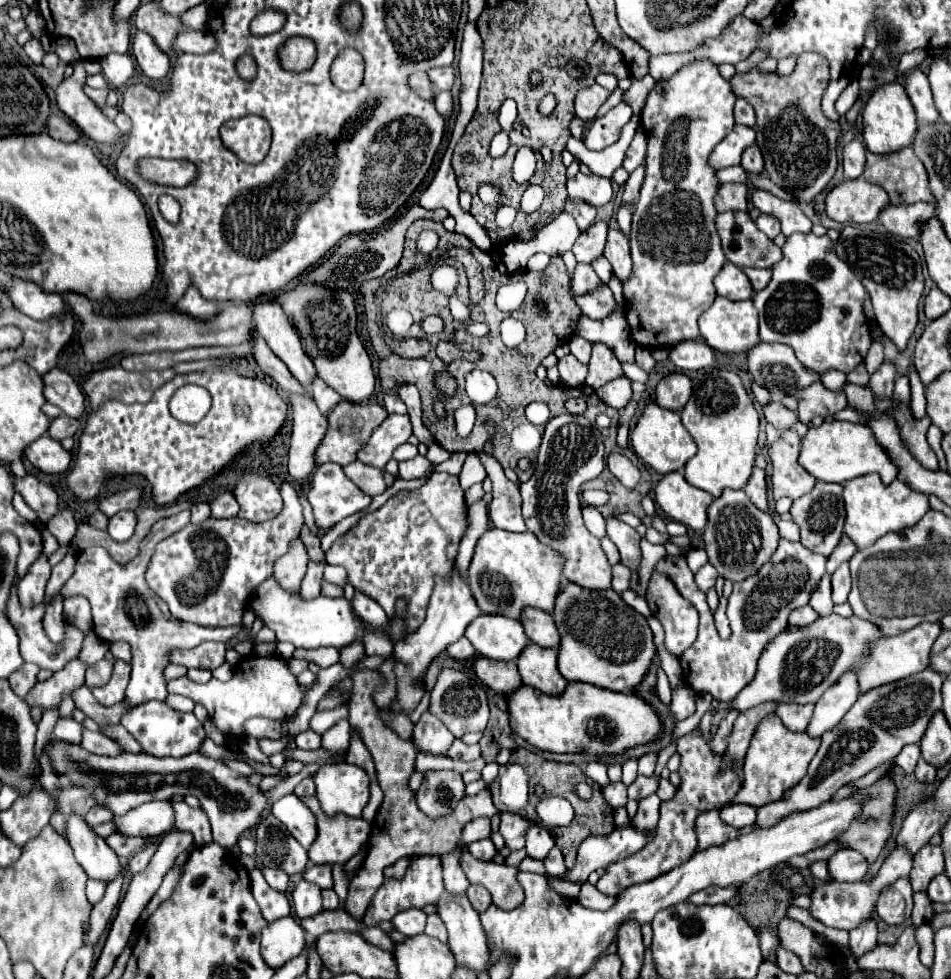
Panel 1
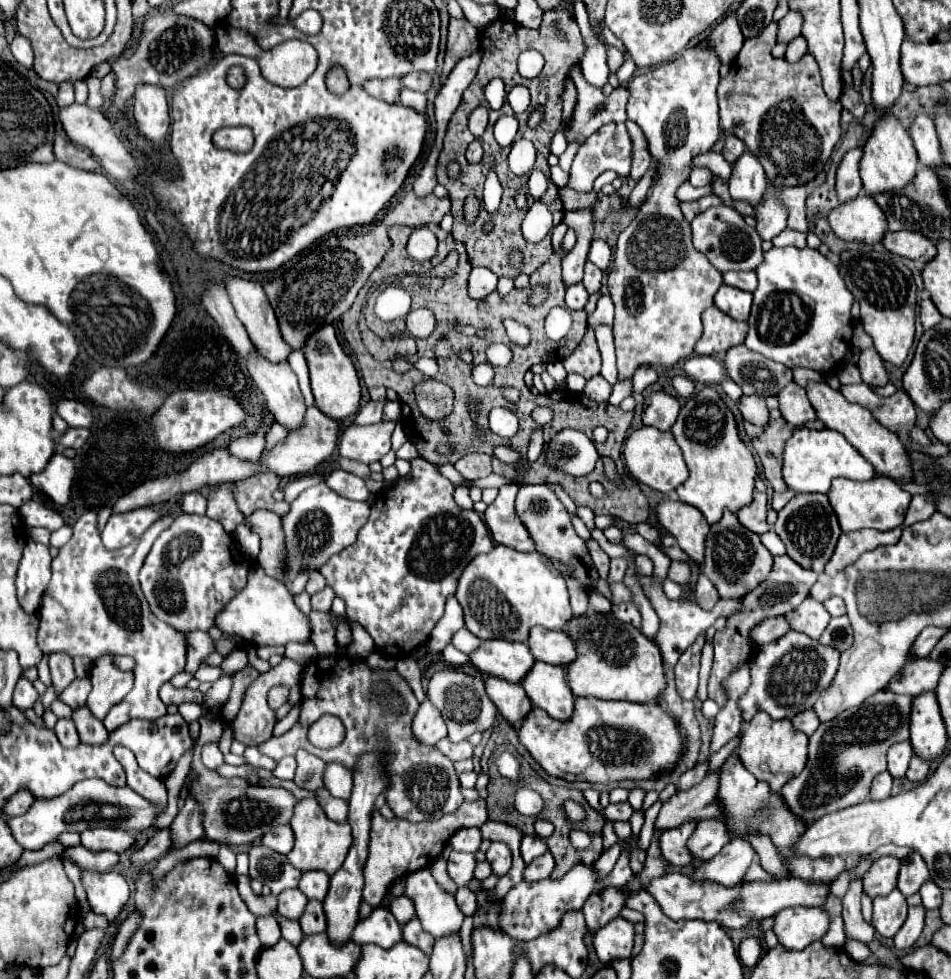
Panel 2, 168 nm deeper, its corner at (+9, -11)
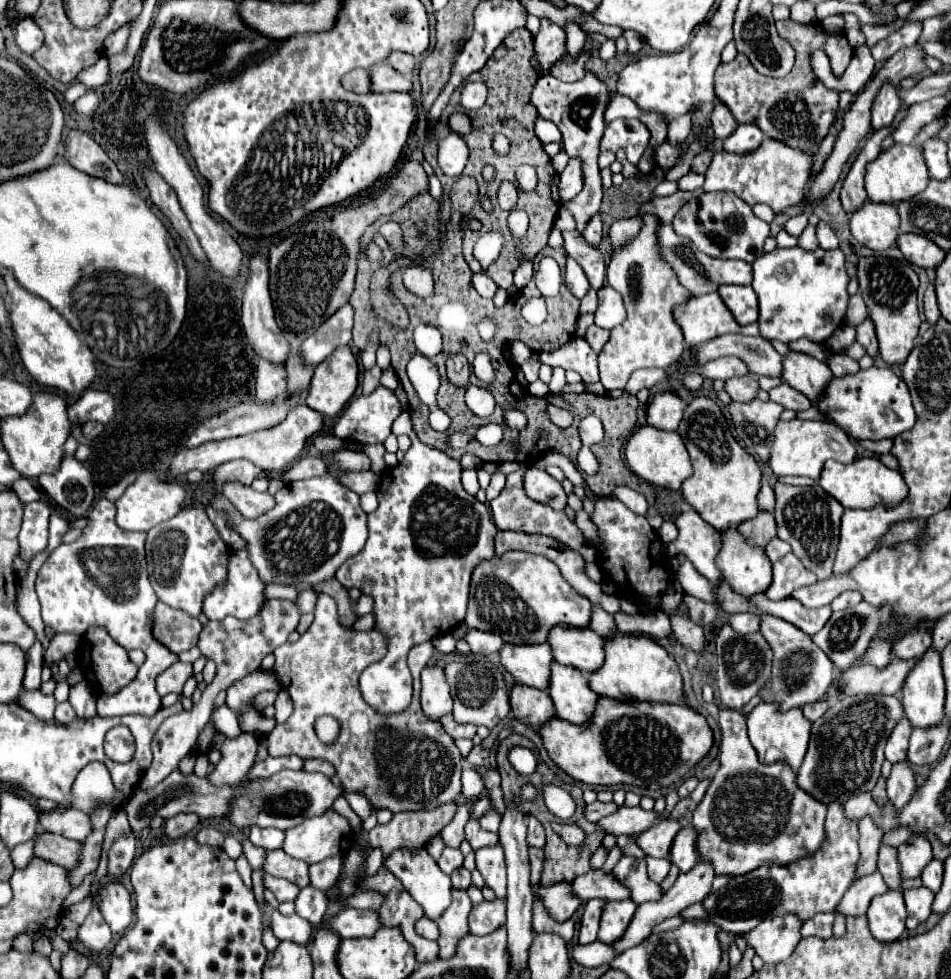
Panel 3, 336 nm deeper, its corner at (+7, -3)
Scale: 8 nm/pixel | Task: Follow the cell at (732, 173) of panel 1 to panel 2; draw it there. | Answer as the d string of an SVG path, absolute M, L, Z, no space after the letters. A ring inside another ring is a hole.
M688 181L688 183L682 183L682 187L678 187L678 201L694 201L694 199L700 199L700 197L704 197L708 193L712 193L712 187L710 185L700 187L700 189L694 189L690 185L690 181Z

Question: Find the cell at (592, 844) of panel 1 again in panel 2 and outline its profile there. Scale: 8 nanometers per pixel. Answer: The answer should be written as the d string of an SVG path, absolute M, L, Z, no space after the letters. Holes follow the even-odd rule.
M574 865L562 879L552 881L520 881L508 891L498 913L498 925L512 939L536 939L542 933L550 933L560 925L566 911L580 911L586 899L594 893L594 871L592 865Z

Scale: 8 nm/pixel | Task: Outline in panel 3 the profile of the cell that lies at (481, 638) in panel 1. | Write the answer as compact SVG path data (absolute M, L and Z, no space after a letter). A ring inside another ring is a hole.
M506 643L500 649L502 667L522 685L548 689L548 665L552 663L548 643L536 645L512 645Z

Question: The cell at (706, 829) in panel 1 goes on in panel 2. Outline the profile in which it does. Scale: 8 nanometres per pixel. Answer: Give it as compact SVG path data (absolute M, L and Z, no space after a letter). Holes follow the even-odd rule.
M684 823L676 829L668 829L662 833L658 845L660 845L660 851L662 851L662 857L676 865L676 867L684 867L692 861L688 849L686 849L686 841L688 837L694 833L694 825L696 823Z

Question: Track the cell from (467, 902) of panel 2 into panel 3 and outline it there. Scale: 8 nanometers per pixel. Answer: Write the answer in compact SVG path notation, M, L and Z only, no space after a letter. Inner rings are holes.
M460 867L456 873L452 873L452 885L456 887L456 889L468 889L470 885L472 885L472 881L470 881L470 871L466 871L464 867Z

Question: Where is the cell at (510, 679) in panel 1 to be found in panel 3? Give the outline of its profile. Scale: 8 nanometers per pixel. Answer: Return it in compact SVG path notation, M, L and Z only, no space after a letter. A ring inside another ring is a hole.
M514 683L508 689L508 699L510 699L514 717L520 723L530 725L534 729L538 729L544 721L548 721L556 715L554 707L552 707L552 699L546 691Z

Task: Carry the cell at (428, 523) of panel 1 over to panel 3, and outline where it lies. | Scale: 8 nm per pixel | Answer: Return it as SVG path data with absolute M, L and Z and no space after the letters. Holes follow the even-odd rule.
M408 411L396 419L392 431L398 435L408 435L412 445L406 451L404 461L392 469L386 469L380 477L380 487L376 491L380 505L368 515L368 541L364 549L346 559L336 571L336 579L344 587L358 587L364 595L374 599L372 613L376 617L376 631L384 635L388 655L384 661L372 663L364 669L360 675L360 691L364 701L380 715L400 713L410 707L412 675L406 665L406 653L416 643L424 643L440 633L448 633L454 625L464 621L470 575L476 563L494 557L494 537L498 533L488 505L480 503L462 489L460 463L450 459L446 453L420 443L412 431Z

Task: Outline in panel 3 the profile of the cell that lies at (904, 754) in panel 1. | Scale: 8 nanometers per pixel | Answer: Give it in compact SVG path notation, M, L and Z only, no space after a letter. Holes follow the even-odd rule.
M904 717L898 723L898 727L894 727L894 731L892 731L892 735L888 737L888 743L886 743L886 759L890 763L902 763L902 761L906 761L910 733L912 733L912 725Z

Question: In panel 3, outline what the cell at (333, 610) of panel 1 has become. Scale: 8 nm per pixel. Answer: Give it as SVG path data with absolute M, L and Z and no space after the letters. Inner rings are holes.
M240 549L234 551L230 555L230 565L228 565L228 583L216 591L212 591L206 599L204 599L204 615L208 619L224 619L226 615L232 615L236 619L252 619L254 615L258 615L264 607L264 603L268 601L266 597L266 587L268 583L264 583L256 571L256 567L252 565L248 551Z

